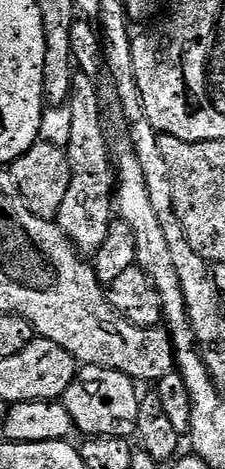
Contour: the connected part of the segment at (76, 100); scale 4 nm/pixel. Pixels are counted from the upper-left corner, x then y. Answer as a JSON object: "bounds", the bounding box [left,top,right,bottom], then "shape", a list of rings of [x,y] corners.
{"bounds":[55,73,115,253],"shape":[[[77,73],[73,77],[73,94],[67,104],[69,174],[65,196],[55,216],[74,247],[82,253],[97,252],[107,240],[108,227],[115,220],[115,159],[112,154],[109,156],[109,135],[105,132],[101,99],[93,79],[89,73]]]}

